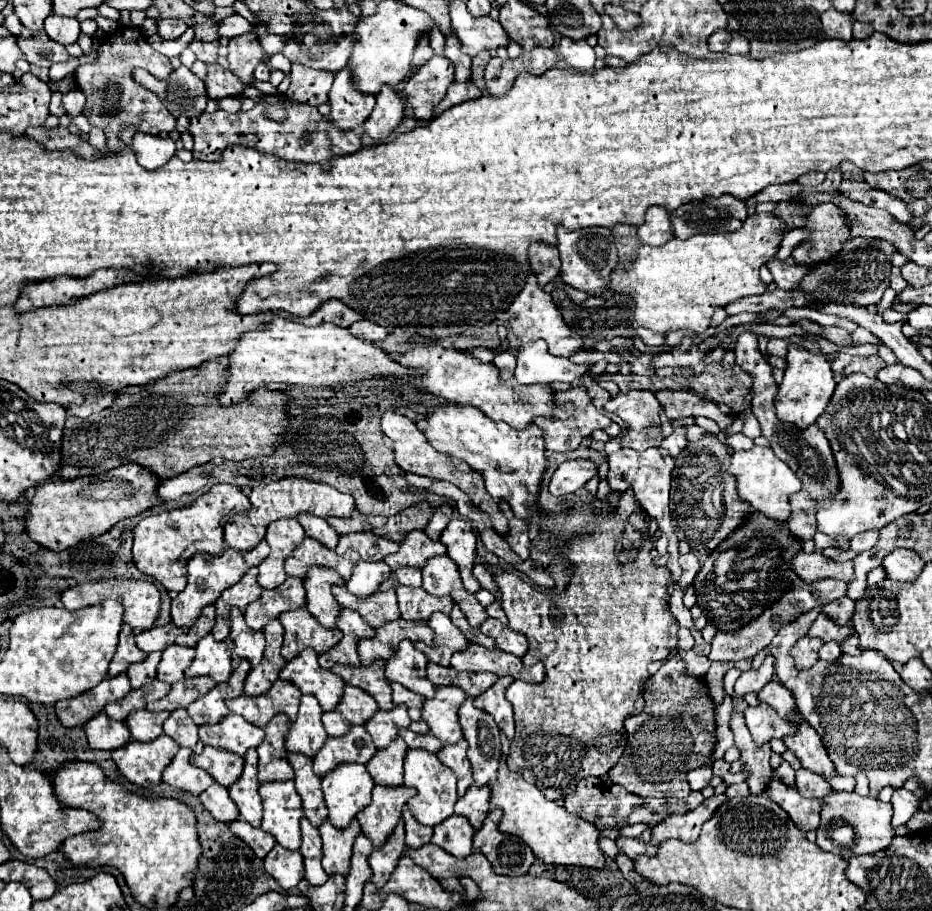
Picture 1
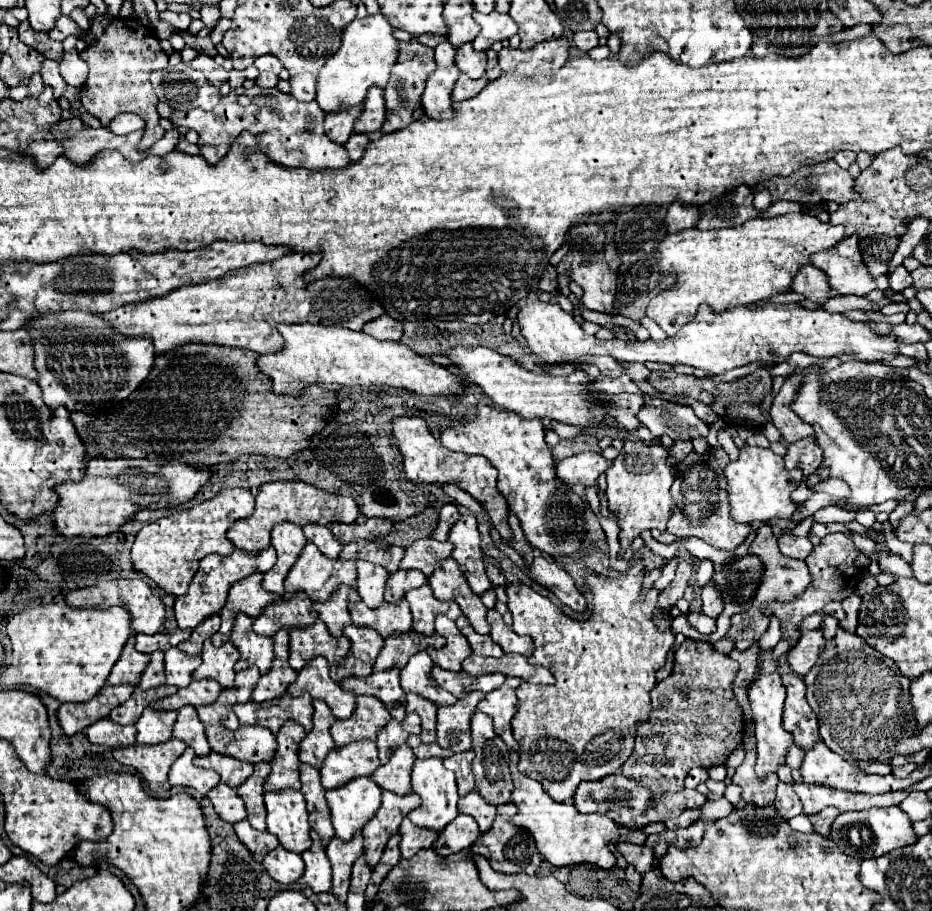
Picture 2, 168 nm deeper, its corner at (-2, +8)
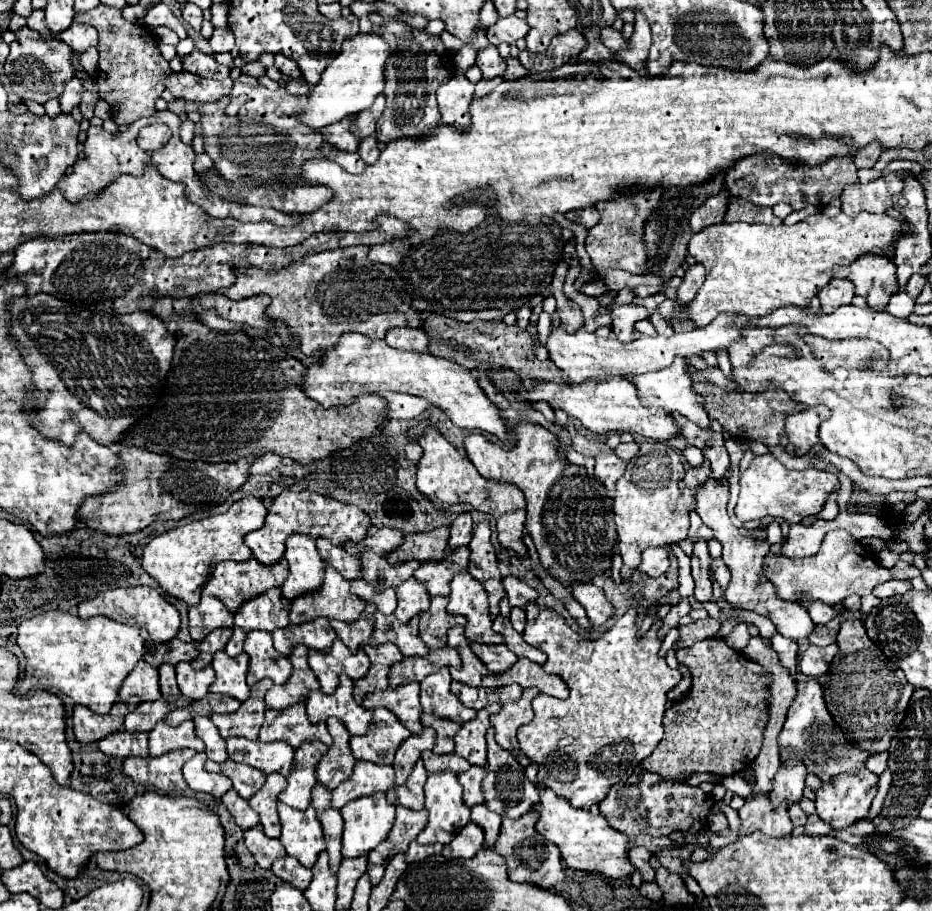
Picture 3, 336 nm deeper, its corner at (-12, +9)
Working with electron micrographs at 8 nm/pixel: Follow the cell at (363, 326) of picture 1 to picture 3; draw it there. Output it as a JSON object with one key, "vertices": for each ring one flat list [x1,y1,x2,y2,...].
{"vertices":[[391,328,385,336,385,342,397,350,425,352,429,336,421,328]]}

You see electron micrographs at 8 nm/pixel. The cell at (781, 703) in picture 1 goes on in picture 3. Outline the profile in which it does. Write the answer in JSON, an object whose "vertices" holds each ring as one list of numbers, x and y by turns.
{"vertices":[[813,678,797,682,797,696,789,706,785,726,779,734,779,746,787,744,793,746,797,754,801,754,807,770,817,774,819,778,833,778,833,774,841,774,845,770,857,770,857,766,861,766,869,758,869,754,861,754,861,750,849,746,845,734,841,734,841,728,833,722,831,714,827,712,821,686]]}

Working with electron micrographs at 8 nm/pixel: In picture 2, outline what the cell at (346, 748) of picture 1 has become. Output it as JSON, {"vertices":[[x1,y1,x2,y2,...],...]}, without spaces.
{"vertices":[[355,741,329,753,321,769,321,783,325,789,335,789,355,777,371,777,379,765,375,743]]}

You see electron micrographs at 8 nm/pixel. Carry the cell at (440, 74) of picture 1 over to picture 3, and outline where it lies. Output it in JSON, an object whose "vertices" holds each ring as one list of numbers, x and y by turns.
{"vertices":[[455,74,437,88,437,102,443,124,449,124,457,130,469,128,469,104,473,100,473,90,475,84,469,82,465,74]]}

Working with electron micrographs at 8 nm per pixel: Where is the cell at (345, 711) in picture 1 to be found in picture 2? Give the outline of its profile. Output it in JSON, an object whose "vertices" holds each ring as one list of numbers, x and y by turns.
{"vertices":[[357,697,357,709,347,721,335,721,331,727,331,737,337,747,345,747,359,739,375,741,379,729,391,721,387,709,375,697]]}

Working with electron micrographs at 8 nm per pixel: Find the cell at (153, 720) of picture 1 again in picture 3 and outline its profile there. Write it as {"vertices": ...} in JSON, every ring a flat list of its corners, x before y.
{"vertices":[[161,720,149,732,149,756,161,756,175,748,193,748,197,752,205,748,193,732,193,720,185,720,179,726,169,726]]}

